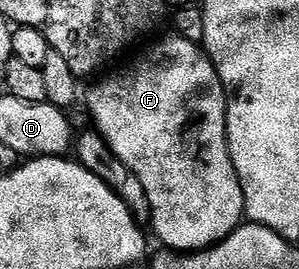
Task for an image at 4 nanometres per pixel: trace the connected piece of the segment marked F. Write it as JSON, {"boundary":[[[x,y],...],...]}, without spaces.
{"boundary":[[[174,33],[168,35],[168,39],[161,40],[144,59],[137,60],[132,67],[125,68],[120,75],[109,76],[104,83],[99,83],[92,89],[91,119],[95,122],[92,123],[94,130],[102,135],[103,140],[109,145],[109,149],[113,153],[117,153],[117,157],[121,157],[121,161],[125,161],[125,165],[129,165],[129,169],[133,169],[133,173],[137,173],[137,181],[141,181],[141,189],[145,189],[145,197],[151,206],[150,230],[155,230],[156,237],[167,246],[164,248],[175,253],[194,253],[214,247],[219,240],[232,235],[236,227],[244,222],[245,197],[227,144],[227,90],[223,88],[221,77],[215,66],[212,65],[206,50],[200,44],[185,41]]]}

